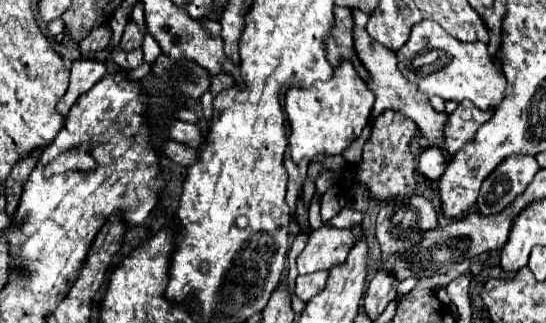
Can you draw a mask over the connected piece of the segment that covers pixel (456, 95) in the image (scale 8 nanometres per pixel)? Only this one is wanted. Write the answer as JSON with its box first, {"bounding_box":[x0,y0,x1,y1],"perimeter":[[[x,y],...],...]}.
{"bounding_box":[396,20,506,110],"perimeter":[[[422,20],[410,32],[408,42],[396,52],[398,70],[418,86],[426,96],[440,96],[444,100],[472,100],[474,106],[488,110],[498,108],[504,90],[506,78],[502,70],[494,66],[494,60],[486,52],[484,42],[462,42],[450,36],[440,24]]]}

